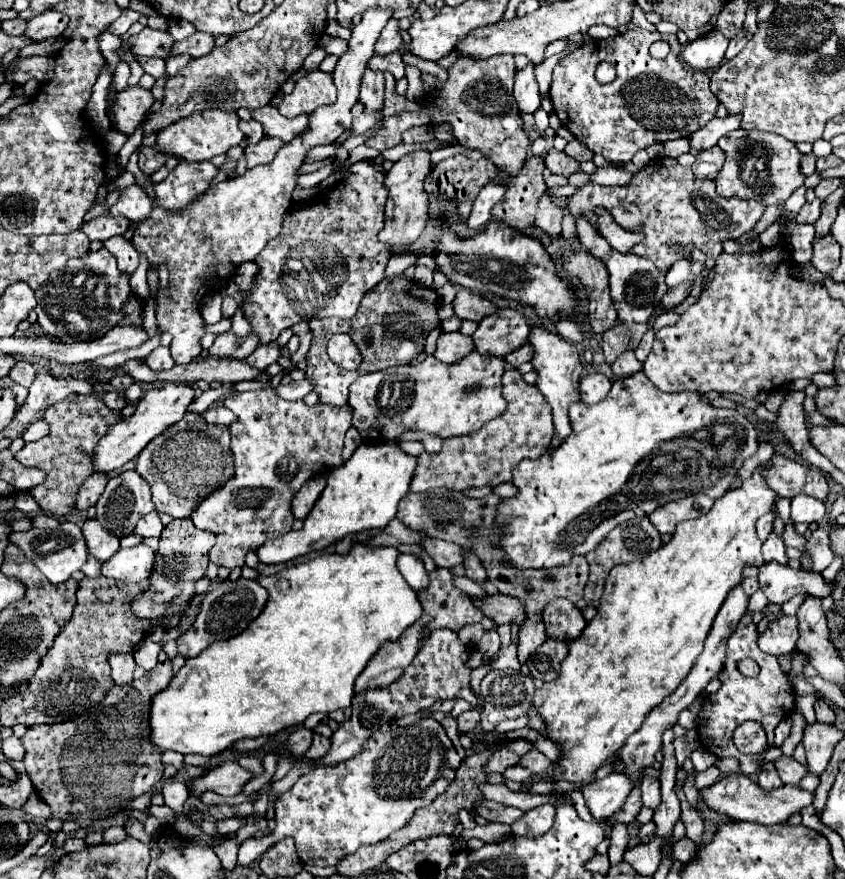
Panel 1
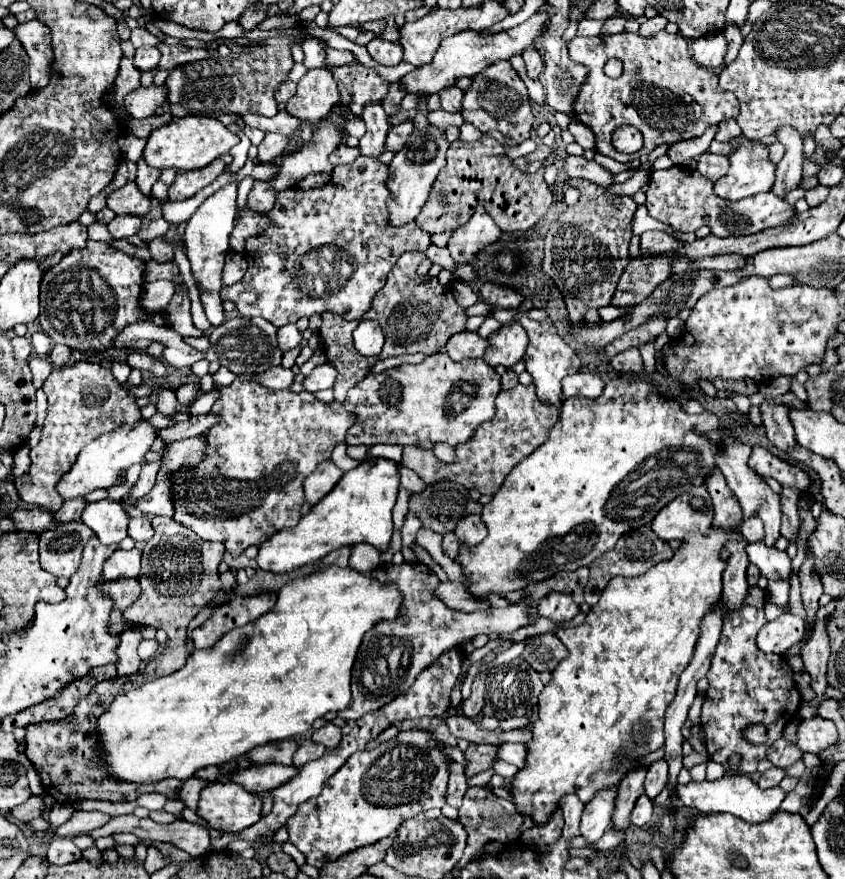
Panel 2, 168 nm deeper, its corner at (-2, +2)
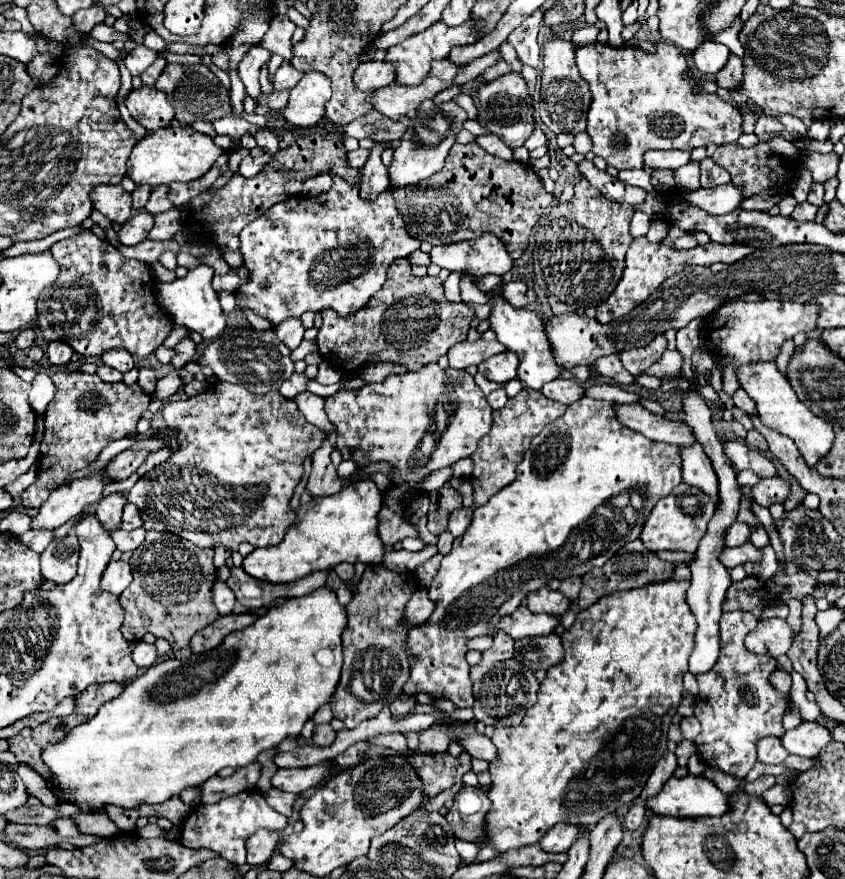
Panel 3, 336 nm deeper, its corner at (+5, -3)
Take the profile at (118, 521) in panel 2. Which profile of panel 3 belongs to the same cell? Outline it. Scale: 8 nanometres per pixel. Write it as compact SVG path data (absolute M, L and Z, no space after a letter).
M114 492L106 498L102 498L98 504L96 504L96 518L104 524L104 528L108 532L116 530L118 524L120 524L120 518L122 518L122 510L124 510L124 496L122 492Z

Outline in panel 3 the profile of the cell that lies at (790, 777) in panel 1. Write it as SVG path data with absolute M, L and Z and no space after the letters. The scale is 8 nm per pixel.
M768 736L758 740L758 760L764 764L782 764L786 760L788 752L786 748L782 748L780 738L776 736Z

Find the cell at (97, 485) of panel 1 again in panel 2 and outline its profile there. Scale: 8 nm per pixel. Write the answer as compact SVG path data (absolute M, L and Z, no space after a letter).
M67 499L63 503L63 507L55 513L55 519L57 523L67 523L67 521L75 521L81 517L83 509L85 509L87 501L85 499Z

